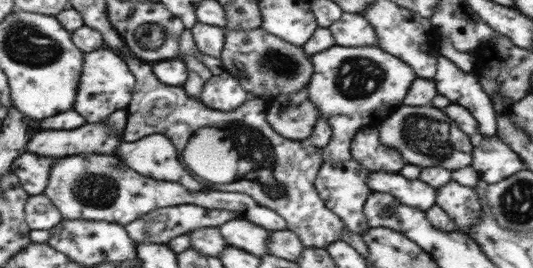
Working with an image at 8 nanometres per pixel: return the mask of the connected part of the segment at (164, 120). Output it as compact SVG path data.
M127 46L116 51L126 61L136 79L134 94L127 107L127 121L122 140L138 141L143 137L162 134L177 147L177 157L184 165L185 145L201 128L217 131L217 139L231 141L235 151L253 163L253 169L242 180L215 185L215 189L246 193L263 207L273 209L285 222L287 230L299 237L305 248L325 248L340 241L345 224L333 211L327 209L314 184L316 175L324 163L324 149L304 145L304 141L292 141L278 135L266 121L267 101L251 98L233 111L219 111L206 107L183 91L183 87L164 85L153 74L152 63L132 55Z

